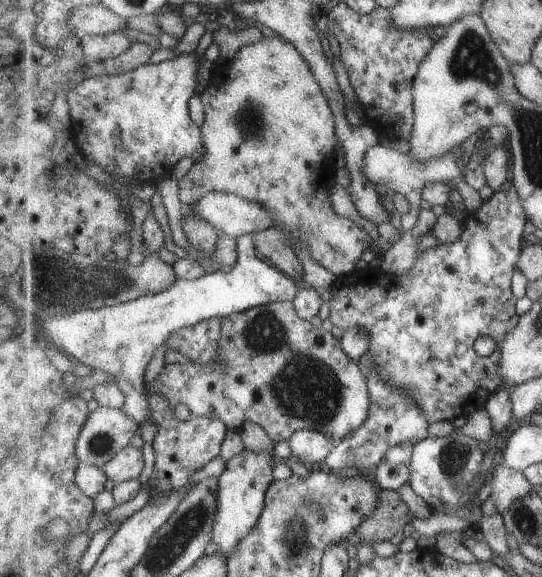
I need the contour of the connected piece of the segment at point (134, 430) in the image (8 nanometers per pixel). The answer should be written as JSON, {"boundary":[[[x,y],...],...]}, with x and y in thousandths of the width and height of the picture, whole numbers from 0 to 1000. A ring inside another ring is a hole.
{"boundary":[[[185,702],[173,714],[168,714],[168,723],[155,737],[148,761],[144,761],[140,789],[148,795],[148,808],[155,802],[166,802],[166,806],[190,811],[201,799],[218,790],[218,785],[232,778],[251,754],[262,754],[262,744],[262,737],[247,723],[240,723],[232,712]]]}

